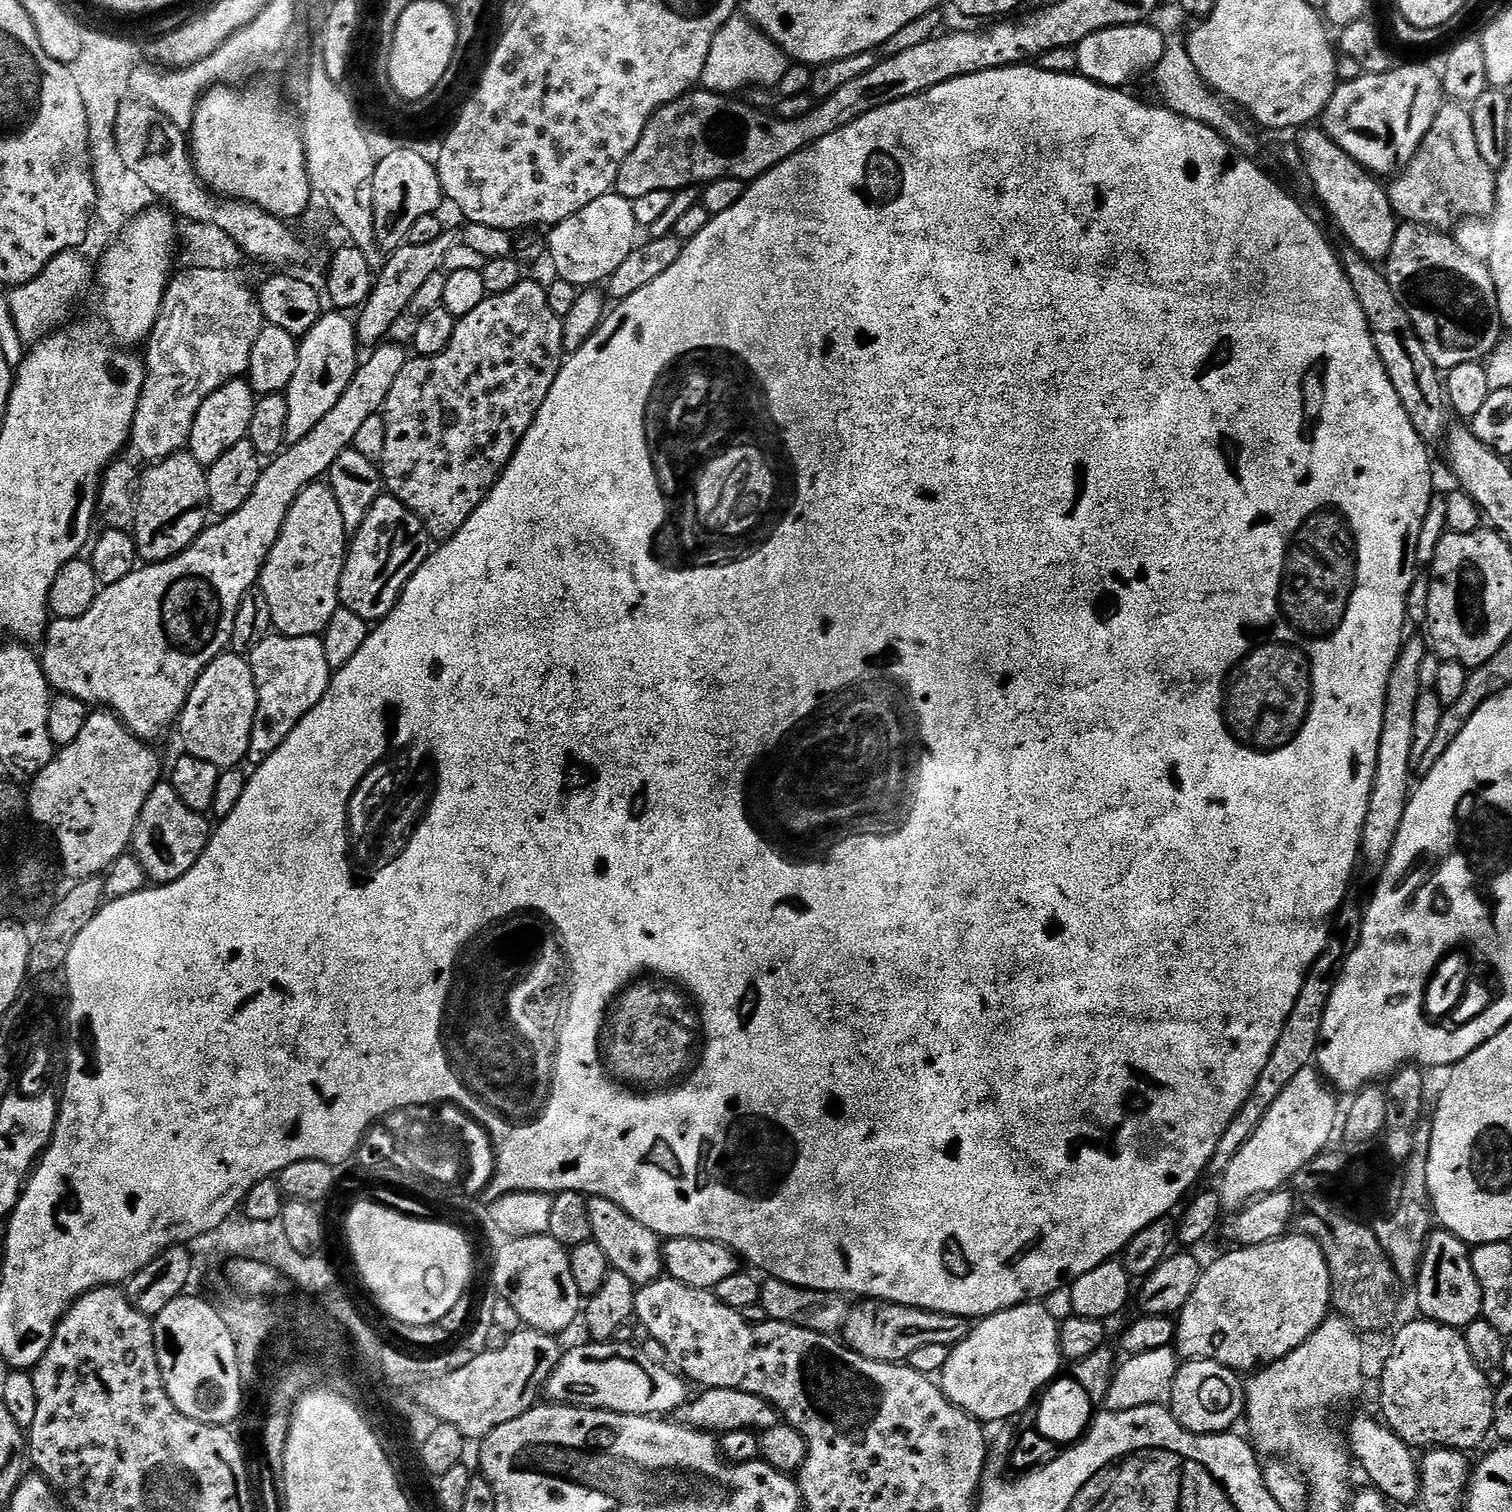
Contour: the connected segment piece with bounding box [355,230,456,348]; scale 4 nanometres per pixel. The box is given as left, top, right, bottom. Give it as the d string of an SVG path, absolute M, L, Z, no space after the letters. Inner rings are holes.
M446 230L433 242L422 244L405 243L391 251L385 259L381 271L377 273L373 281L372 290L359 309L356 317L357 341L368 348L381 343L387 336L386 332L395 324L400 316L404 316L408 309L410 299L414 298L415 291L426 282L426 279L436 272L441 271L446 256L454 246L456 236Z

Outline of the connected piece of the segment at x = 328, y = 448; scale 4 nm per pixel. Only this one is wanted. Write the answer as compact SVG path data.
M389 342L381 343L379 346L371 349L370 353L372 353L372 357L370 357L365 364L363 361L363 363L357 367L350 386L346 386L346 394L342 394L342 398L338 398L337 404L334 405L334 410L330 410L326 414L326 418L322 418L322 422L318 422L318 426L314 426L314 430L310 430L310 434L306 434L306 438L302 438L293 444L288 444L283 451L271 457L271 459L263 465L260 477L258 478L258 486L254 486L254 494L250 494L250 498L246 498L246 502L242 502L242 506L238 510L234 510L234 514L217 519L215 521L217 524L209 523L204 531L197 536L191 546L185 548L183 552L172 557L172 559L161 560L158 564L145 563L143 566L137 567L136 571L131 572L126 578L122 578L122 582L114 582L113 584L101 587L99 591L97 591L96 601L90 606L90 610L86 610L86 614L82 614L73 620L53 619L51 623L47 625L46 635L42 640L44 652L41 651L39 653L39 658L41 664L44 665L44 673L46 674L49 685L51 685L57 693L83 700L84 703L89 706L107 705L111 711L120 717L121 722L125 724L133 736L145 742L156 742L156 739L167 730L168 723L170 723L171 720L173 723L173 721L179 717L180 709L184 707L189 690L196 685L197 678L204 673L206 666L210 666L210 662L214 662L214 658L218 658L221 652L225 651L225 649L231 645L232 635L234 634L234 618L236 617L238 606L242 602L242 598L254 587L257 581L259 581L260 570L264 566L264 560L268 557L270 550L276 544L278 534L286 522L286 514L290 510L290 506L294 506L298 494L302 494L302 490L308 484L315 484L321 478L327 477L335 458L346 448L352 447L354 434L358 434L358 429L366 422L366 418L377 415L377 413L383 409L386 398L390 394L390 386L394 386L394 378L398 378L402 366L406 362L403 346L388 343Z

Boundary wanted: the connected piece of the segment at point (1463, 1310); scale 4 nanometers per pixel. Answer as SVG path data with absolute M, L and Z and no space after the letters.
M1436 1230L1429 1235L1420 1273L1414 1281L1416 1287L1416 1304L1420 1307L1419 1315L1436 1324L1445 1324L1447 1328L1463 1330L1469 1328L1482 1316L1482 1290L1474 1274L1472 1253L1469 1245L1452 1232Z

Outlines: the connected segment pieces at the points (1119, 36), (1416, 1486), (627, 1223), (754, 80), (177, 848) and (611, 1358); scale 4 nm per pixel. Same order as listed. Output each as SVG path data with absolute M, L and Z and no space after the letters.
M1145 22L1121 28L1107 28L1090 34L1090 38L1075 47L1079 75L1096 84L1103 84L1106 88L1120 90L1128 86L1124 84L1130 83L1135 76L1140 76L1143 72L1151 73L1162 58L1165 37L1163 31L1159 32L1158 29L1151 28L1152 26Z
M1356 1416L1348 1428L1346 1448L1351 1459L1360 1463L1362 1471L1368 1475L1373 1489L1382 1493L1393 1505L1415 1505L1420 1499L1420 1468L1413 1449L1402 1438L1398 1438L1392 1429L1379 1419L1371 1420L1368 1416Z
M600 1196L589 1199L588 1209L593 1241L602 1246L602 1254L606 1254L611 1271L626 1274L626 1278L638 1286L653 1284L661 1279L664 1272L661 1237L642 1226L642 1222L630 1218L630 1214L626 1214L614 1202L603 1200Z
M737 14L724 23L722 30L718 30L706 58L704 73L700 76L700 84L709 92L721 94L736 94L739 88L775 89L782 82L782 74L786 74L789 63L789 56L765 32L751 20Z
M161 782L156 785L138 814L130 845L131 855L138 858L145 877L153 885L174 882L195 866L210 839L208 820L205 813L190 810L190 806L178 798L171 783Z
M587 1342L581 1348L572 1348L561 1355L558 1366L550 1374L548 1379L548 1387L546 1389L546 1396L549 1401L553 1404L559 1404L561 1406L567 1406L569 1408L597 1408L603 1412L617 1412L619 1416L654 1416L657 1418L667 1417L669 1414L679 1413L680 1407L683 1404L687 1404L690 1399L690 1393L688 1393L688 1388L690 1389L689 1381L685 1380L683 1376L677 1374L671 1367L663 1368L660 1364L655 1364L654 1361L648 1360L643 1364L640 1360L631 1360L630 1357L624 1356L625 1349L621 1345L615 1342Z

